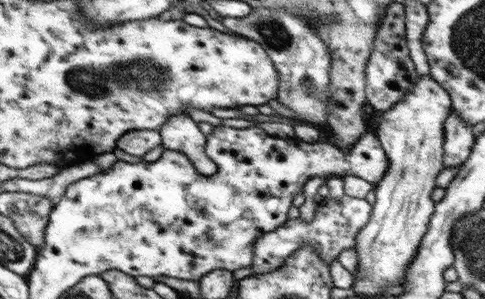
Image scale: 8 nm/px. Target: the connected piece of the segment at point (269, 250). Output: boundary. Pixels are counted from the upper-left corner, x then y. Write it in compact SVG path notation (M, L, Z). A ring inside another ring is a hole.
M344 195L338 199L324 198L316 207L316 213L309 222L300 217L287 219L283 225L265 233L253 247L253 260L250 267L255 274L267 274L284 265L290 256L304 244L310 244L318 255L329 265L338 260L339 254L348 248L355 248L356 236L369 222L373 207L367 200Z

